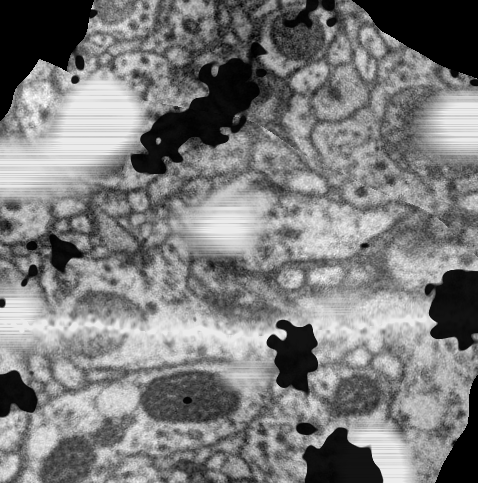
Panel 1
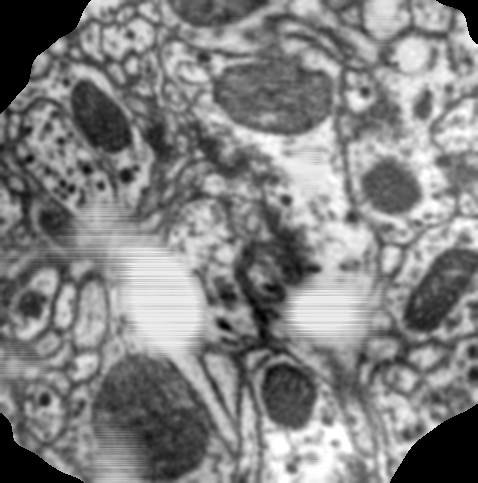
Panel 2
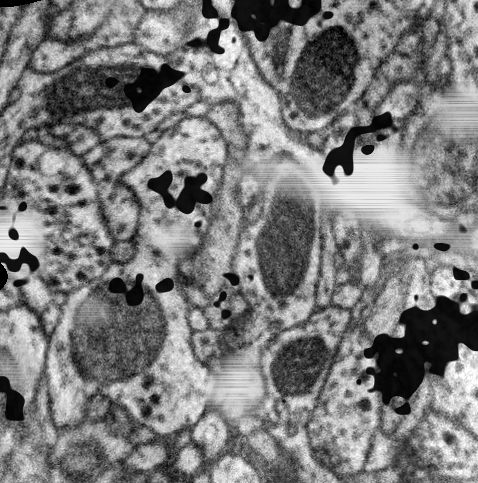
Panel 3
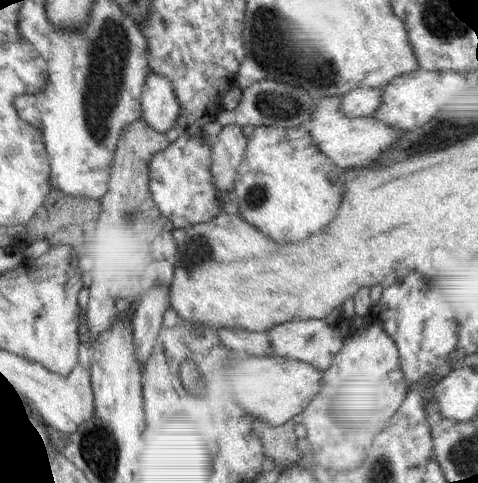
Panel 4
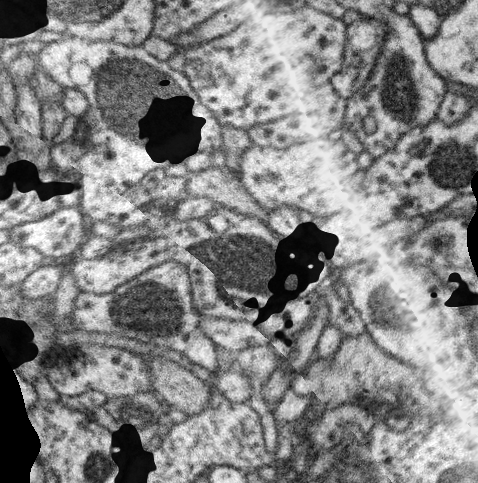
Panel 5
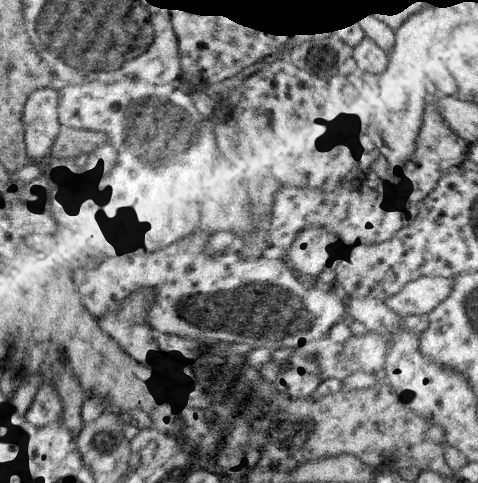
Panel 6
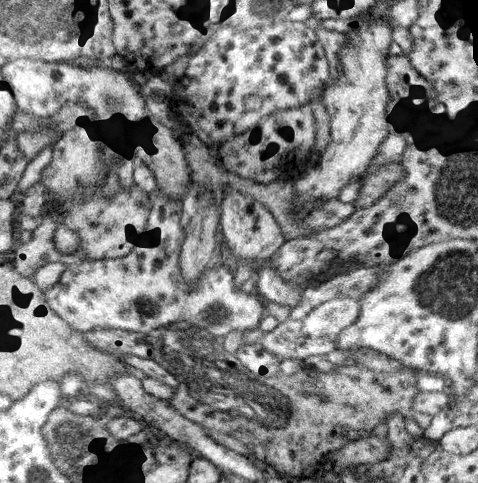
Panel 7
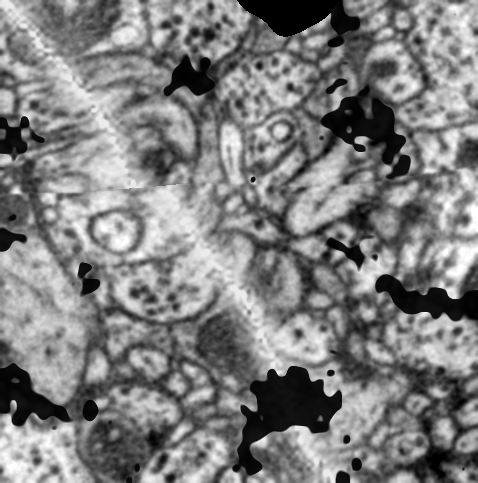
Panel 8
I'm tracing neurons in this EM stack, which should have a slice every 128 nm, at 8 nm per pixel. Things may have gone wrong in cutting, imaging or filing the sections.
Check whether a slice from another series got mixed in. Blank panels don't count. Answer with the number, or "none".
4

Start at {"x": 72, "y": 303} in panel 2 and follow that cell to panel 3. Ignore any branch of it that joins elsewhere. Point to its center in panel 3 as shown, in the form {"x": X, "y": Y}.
{"x": 446, "y": 284}

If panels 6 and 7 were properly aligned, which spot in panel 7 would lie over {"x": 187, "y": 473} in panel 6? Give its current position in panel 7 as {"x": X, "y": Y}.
{"x": 183, "y": 455}

